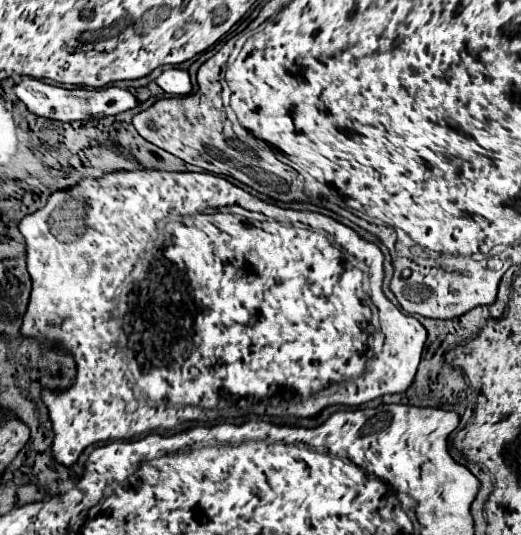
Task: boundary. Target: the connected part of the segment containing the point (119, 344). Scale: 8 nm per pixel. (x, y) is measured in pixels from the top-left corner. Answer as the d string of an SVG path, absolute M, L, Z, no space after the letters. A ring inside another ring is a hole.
M132 170L132 172L114 172L114 174L106 174L106 176L104 176L104 178L100 178L100 180L82 180L78 186L74 186L74 188L70 188L70 190L62 190L62 192L52 194L52 196L50 196L50 200L48 200L48 204L46 204L42 210L38 210L38 212L34 212L34 214L26 216L26 218L20 222L20 232L22 232L22 236L26 238L26 244L28 244L28 272L30 272L30 276L32 276L32 294L30 294L28 312L26 312L26 316L24 316L22 334L24 334L24 336L34 336L34 338L38 338L38 340L58 340L58 342L62 344L62 348L66 348L66 350L70 350L70 352L72 352L72 356L76 358L76 366L78 366L78 374L76 374L78 378L76 378L76 382L72 384L72 388L68 388L68 390L64 390L64 392L50 392L50 390L44 390L44 392L42 392L42 400L44 400L44 402L46 402L46 406L48 406L50 420L52 420L52 426L54 426L54 444L52 444L52 454L54 454L54 458L56 458L60 464L64 464L64 466L74 464L74 462L76 462L76 458L80 456L80 452L82 452L88 444L94 444L94 442L100 442L100 440L122 440L122 438L134 438L134 436L140 436L140 434L144 434L144 432L150 432L150 430L156 430L156 428L158 428L158 430L162 430L162 428L172 430L172 428L176 428L178 424L184 424L184 422L206 422L206 420L208 420L206 412L218 414L218 418L220 418L220 416L230 414L230 406L234 408L234 412L238 412L236 416L246 416L246 414L258 414L258 416L284 416L284 414L288 414L288 416L314 416L314 414L318 414L322 408L332 406L332 404L360 406L360 404L370 402L370 400L374 400L374 398L378 398L378 396L408 390L408 388L410 388L410 384L412 384L412 380L414 380L416 368L418 368L418 364L420 364L422 346L424 346L424 342L426 342L426 328L424 328L424 326L420 326L420 322L416 322L416 318L414 318L414 316L400 312L400 310L398 310L398 308L396 308L396 306L394 306L394 304L392 304L392 302L390 302L390 300L382 294L382 283L385 275L383 265L384 255L380 252L380 248L378 248L376 244L362 240L362 238L360 238L360 236L358 236L352 228L348 228L348 226L344 226L344 224L336 222L336 220L334 220L334 218L330 218L330 216L322 216L322 214L316 214L316 212L284 210L284 208L278 208L278 206L272 206L272 204L268 204L268 206L266 206L266 202L264 202L264 200L260 200L260 198L256 198L256 196L248 194L246 190L242 190L242 188L238 188L238 186L230 184L230 182L228 182L228 180L224 180L222 176L204 174L204 172L202 172L202 174L196 174L196 172L182 172L182 174L178 172L178 174L174 174L174 172L158 172L158 170ZM232 204L238 204L240 208L246 208L246 210L250 210L250 212L262 212L264 216L270 218L270 222L254 222L254 224L250 224L250 222L240 222L240 220L238 220L238 216L234 216L234 214L222 214L222 212L218 212L218 210L222 210L222 208L226 208L226 206L232 206ZM161 222L162 224L170 222L170 224L166 226L164 237L158 230L158 224ZM297 222L310 226L310 228L324 230L324 232L326 232L326 236L328 236L328 238L330 238L330 240L332 240L338 248L336 248L330 240L326 240L326 236L294 226L294 223ZM363 283L366 283L366 285L369 284L369 288L366 288L366 293L363 289ZM373 310L374 314L378 316L378 322L380 322L380 328L382 328L382 334L384 334L384 346L382 346L382 352L378 352L378 354L372 354L372 352L370 352L370 332L368 332L368 326L370 326L370 318L373 317ZM180 412L182 412L182 414L186 412L186 418L178 422L178 414L180 414Z

